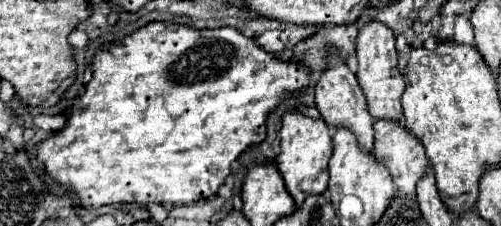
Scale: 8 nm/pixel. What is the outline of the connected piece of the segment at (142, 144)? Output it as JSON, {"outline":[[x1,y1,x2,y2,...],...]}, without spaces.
{"outline":[[153,21,127,37,123,45,111,43,93,57,93,79,65,113,65,127,35,147,47,175,73,191,85,209,115,203,185,205,215,195,239,153,265,139,267,115,283,95,301,91,309,83,307,69,277,59,233,27,197,31]]}

